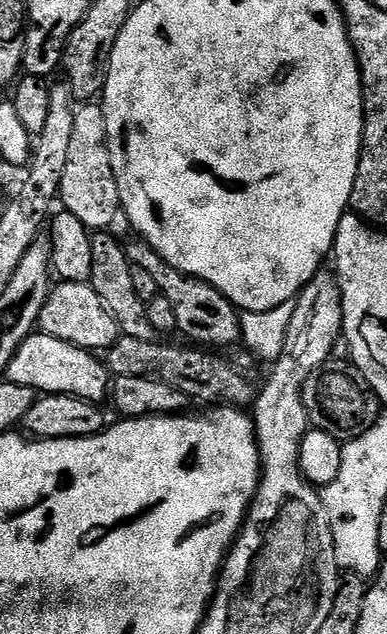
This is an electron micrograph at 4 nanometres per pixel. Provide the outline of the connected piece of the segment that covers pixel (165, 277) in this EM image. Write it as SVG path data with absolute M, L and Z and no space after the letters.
M136 239L133 245L129 244L127 251L128 260L146 267L157 283L159 294L170 299L177 319L177 330L184 332L189 337L189 342L200 347L224 351L220 349L226 348L227 345L235 346L241 340L241 310L237 309L230 299L226 299L222 291L218 291L210 283L200 281L197 277L187 277L182 271L170 267L170 263L166 263L166 259L162 259L162 255L158 255L158 251L154 251L154 247L150 247L142 239Z

